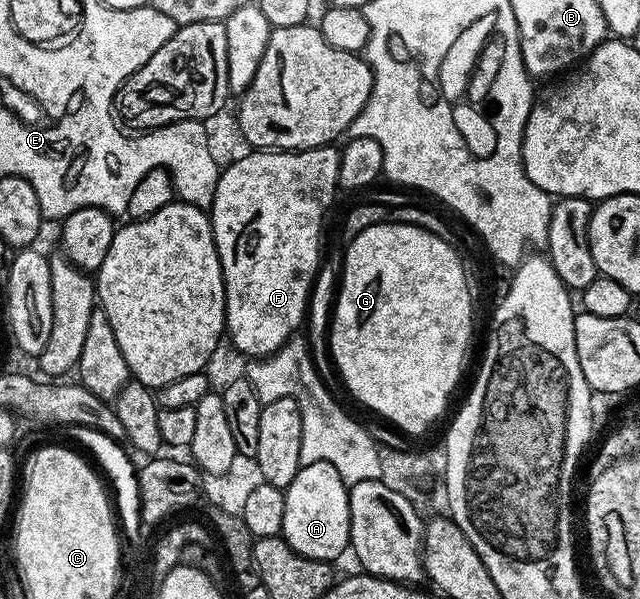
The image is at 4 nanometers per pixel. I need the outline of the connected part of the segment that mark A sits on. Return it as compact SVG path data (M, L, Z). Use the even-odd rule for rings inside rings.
M324 462L304 464L284 489L284 525L281 538L305 559L334 559L350 546L348 484L332 465Z

